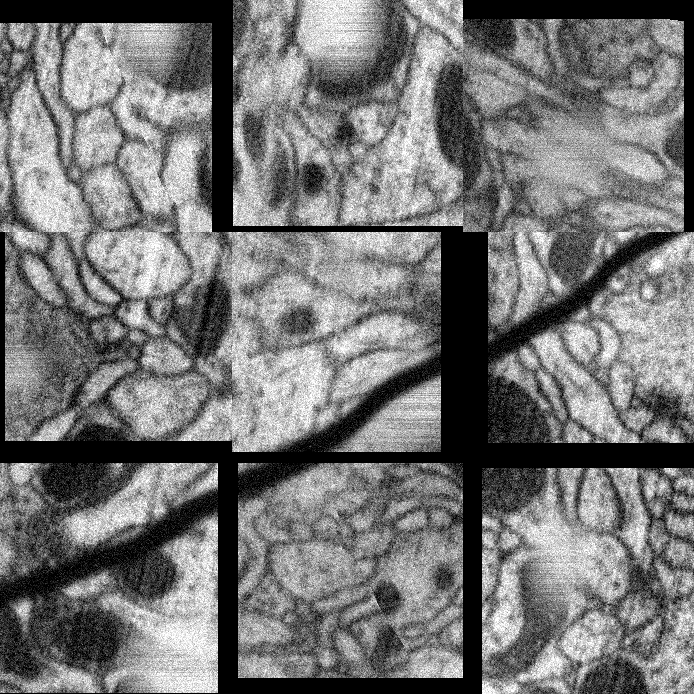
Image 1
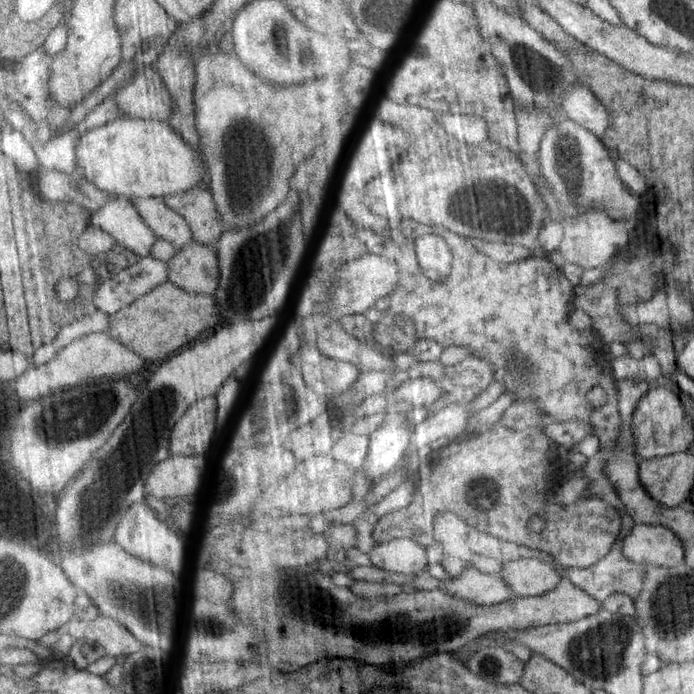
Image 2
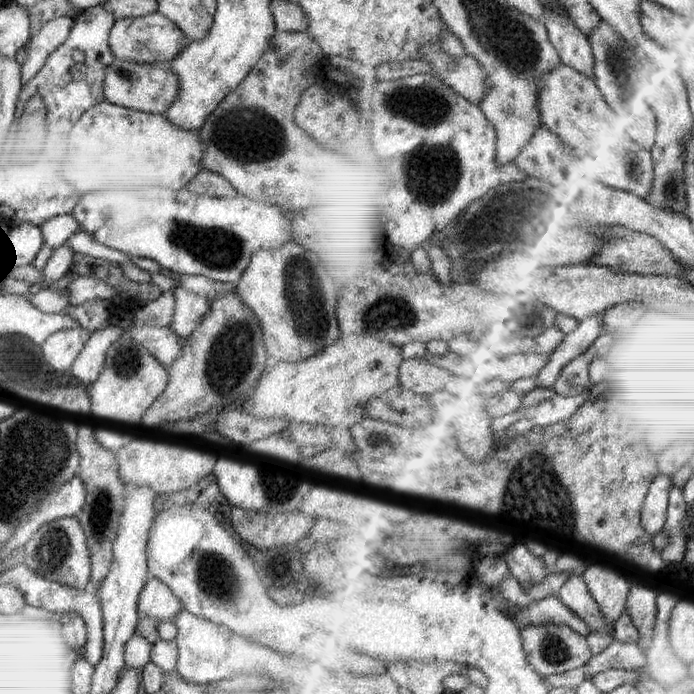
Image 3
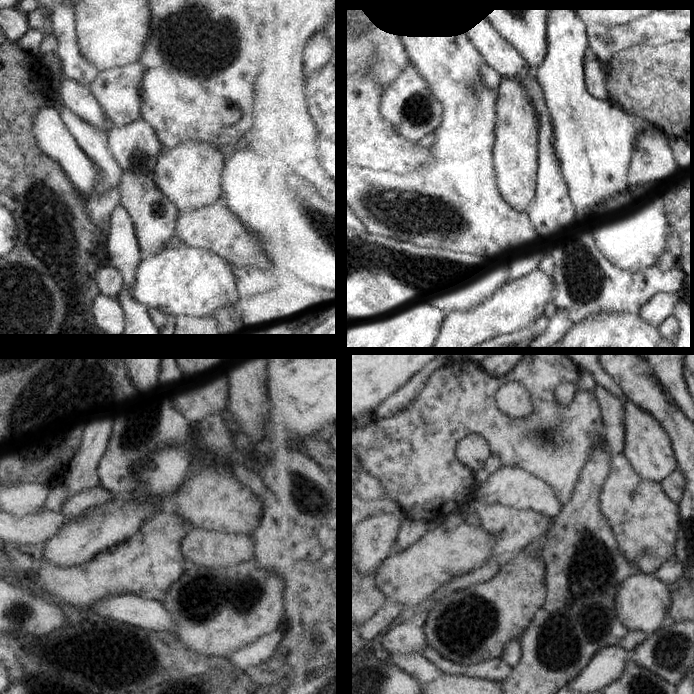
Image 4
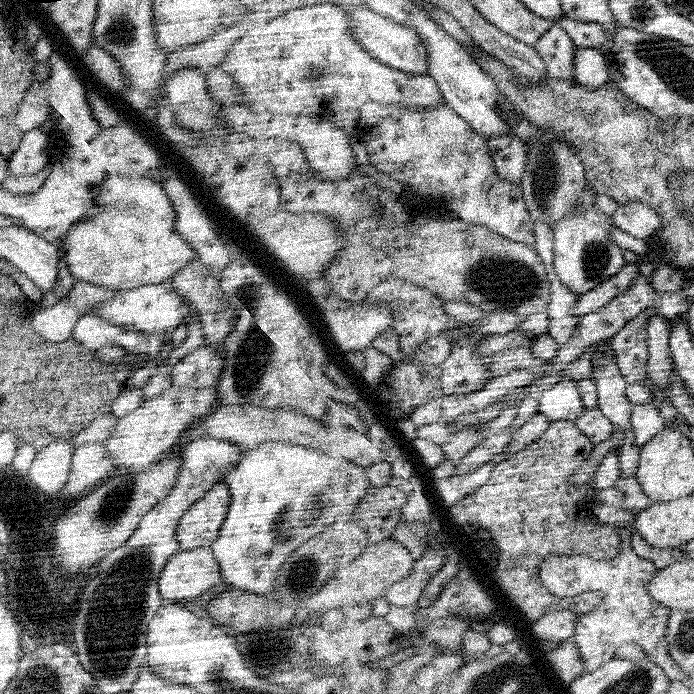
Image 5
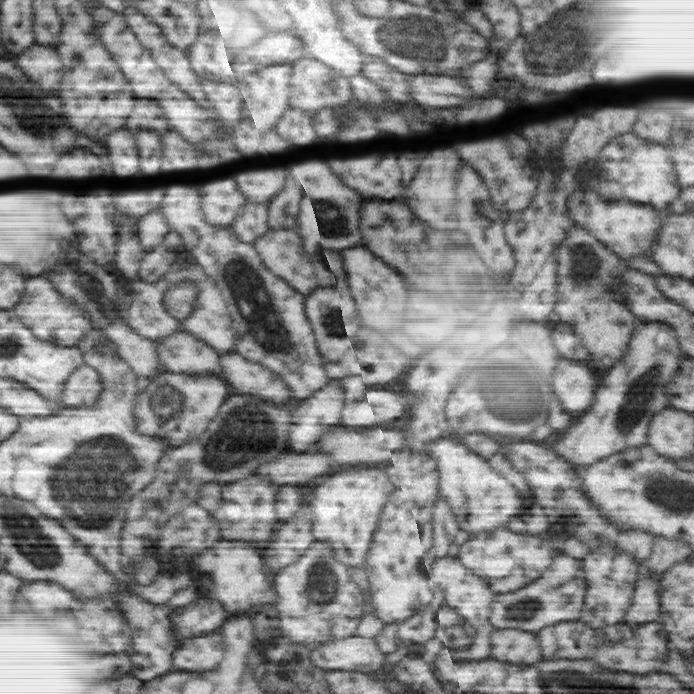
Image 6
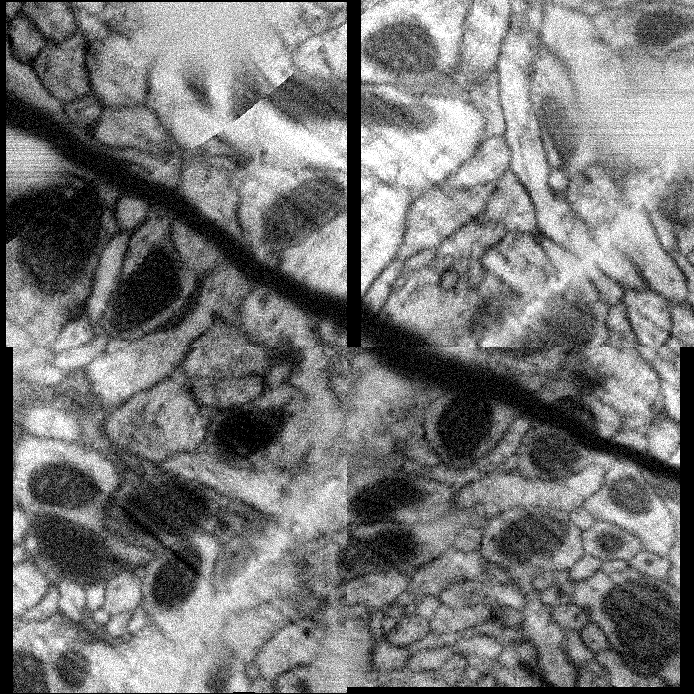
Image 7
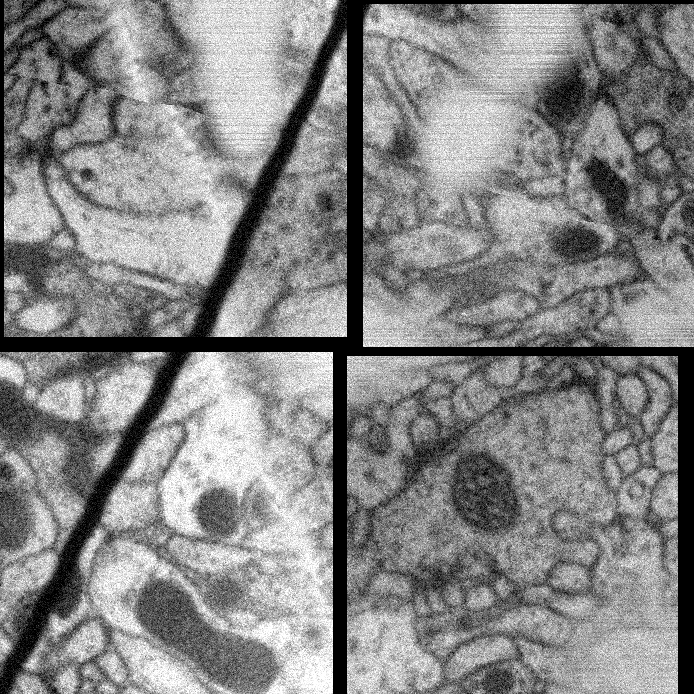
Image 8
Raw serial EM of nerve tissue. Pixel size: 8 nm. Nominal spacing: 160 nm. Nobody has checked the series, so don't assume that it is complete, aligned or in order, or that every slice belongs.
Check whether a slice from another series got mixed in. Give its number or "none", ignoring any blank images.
6

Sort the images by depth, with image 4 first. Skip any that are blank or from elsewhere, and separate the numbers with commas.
4, 7, 1, 2, 5, 8, 3

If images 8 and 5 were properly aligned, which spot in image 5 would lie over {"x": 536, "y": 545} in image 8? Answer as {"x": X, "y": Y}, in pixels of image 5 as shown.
{"x": 530, "y": 592}

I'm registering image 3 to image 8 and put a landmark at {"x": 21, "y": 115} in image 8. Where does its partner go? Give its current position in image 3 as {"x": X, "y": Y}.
{"x": 41, "y": 95}

